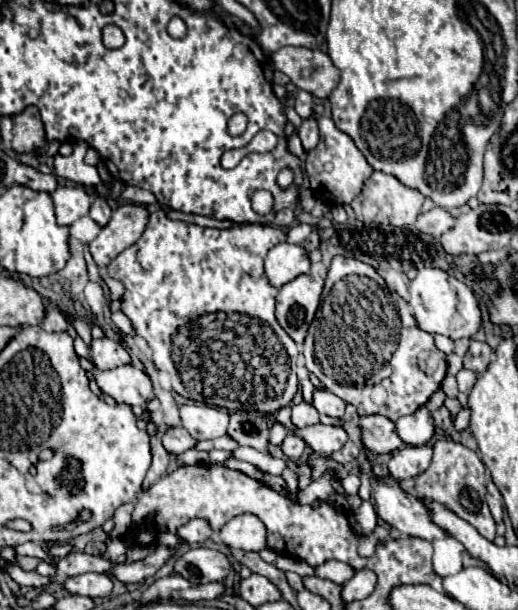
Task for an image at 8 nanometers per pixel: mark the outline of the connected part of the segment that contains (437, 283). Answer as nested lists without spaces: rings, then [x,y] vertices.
[[[425,266],[409,283],[410,303],[419,327],[430,334],[440,334],[453,341],[471,338],[481,327],[481,310],[471,289],[445,271]]]

